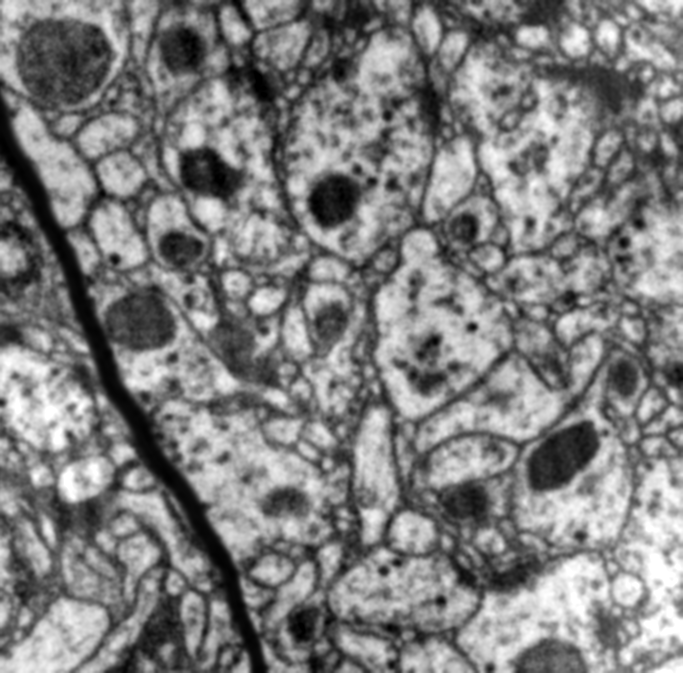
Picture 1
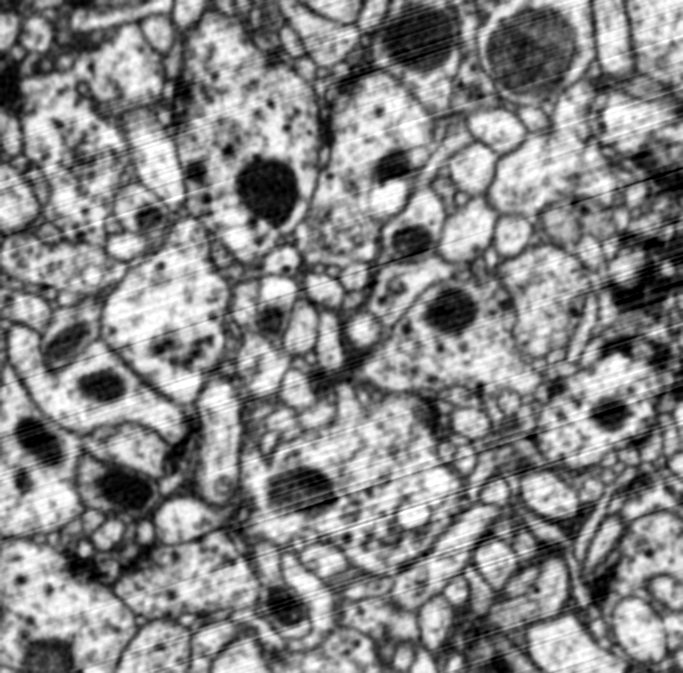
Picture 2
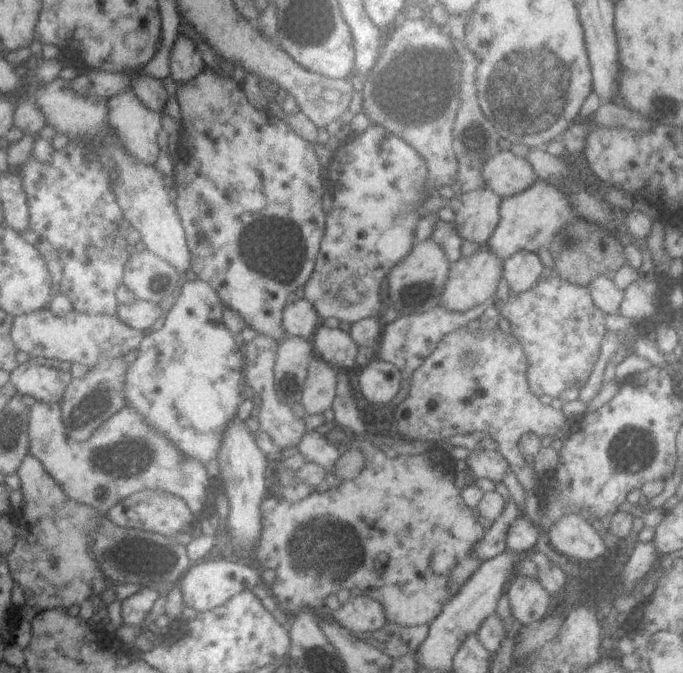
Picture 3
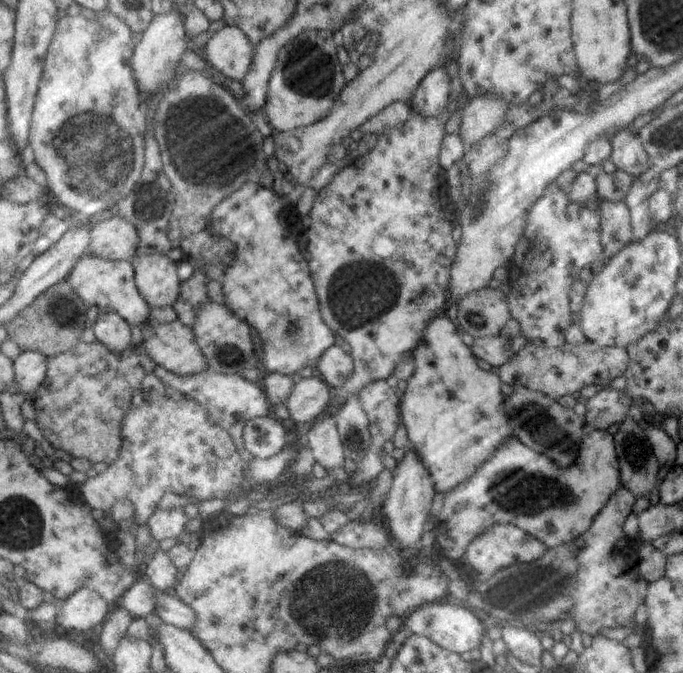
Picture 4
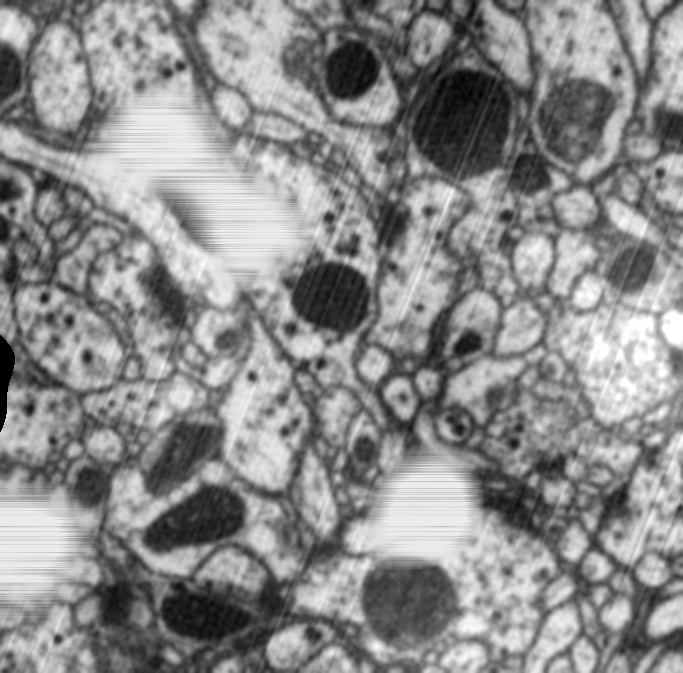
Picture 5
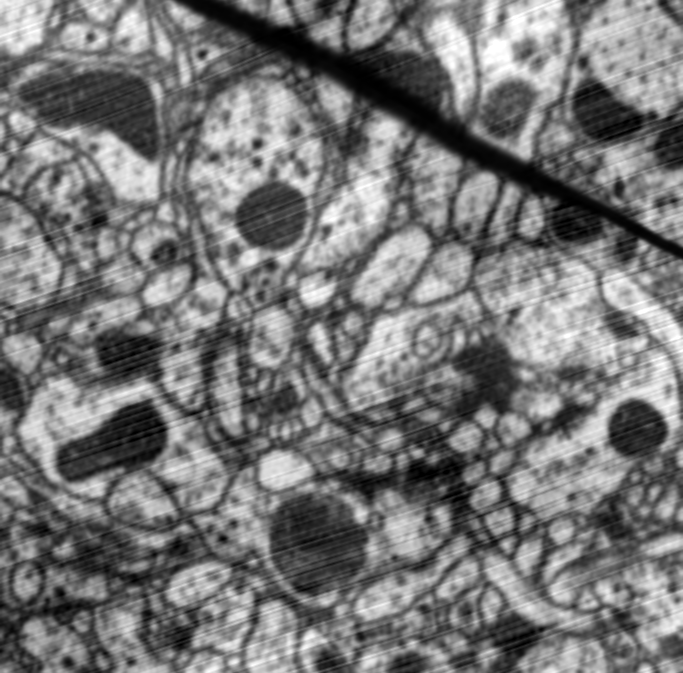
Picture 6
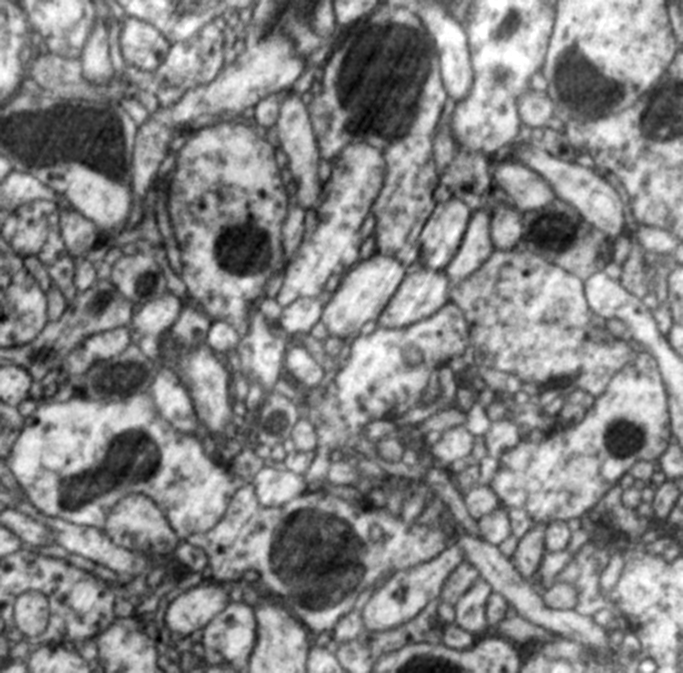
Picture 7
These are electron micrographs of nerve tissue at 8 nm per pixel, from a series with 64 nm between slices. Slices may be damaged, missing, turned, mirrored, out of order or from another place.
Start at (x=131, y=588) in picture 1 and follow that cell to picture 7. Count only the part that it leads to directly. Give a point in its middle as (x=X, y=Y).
(x=528, y=557)

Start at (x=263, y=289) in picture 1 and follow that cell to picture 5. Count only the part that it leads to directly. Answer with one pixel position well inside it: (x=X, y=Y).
(x=398, y=394)

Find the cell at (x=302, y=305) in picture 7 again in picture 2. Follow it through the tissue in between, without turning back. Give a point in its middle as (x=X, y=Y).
(x=284, y=261)

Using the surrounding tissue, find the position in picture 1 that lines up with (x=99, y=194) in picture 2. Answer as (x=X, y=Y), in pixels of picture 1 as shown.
(x=513, y=205)

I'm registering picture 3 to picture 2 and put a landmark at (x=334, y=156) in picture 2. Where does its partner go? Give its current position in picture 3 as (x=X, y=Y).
(x=339, y=211)

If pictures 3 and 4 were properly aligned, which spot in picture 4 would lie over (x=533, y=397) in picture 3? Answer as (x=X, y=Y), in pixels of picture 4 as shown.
(x=112, y=463)

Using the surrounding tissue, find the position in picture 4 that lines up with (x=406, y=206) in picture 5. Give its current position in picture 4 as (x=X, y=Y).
(x=277, y=214)

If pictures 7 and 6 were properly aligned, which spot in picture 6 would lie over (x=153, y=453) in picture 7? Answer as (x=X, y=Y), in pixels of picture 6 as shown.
(x=158, y=428)

